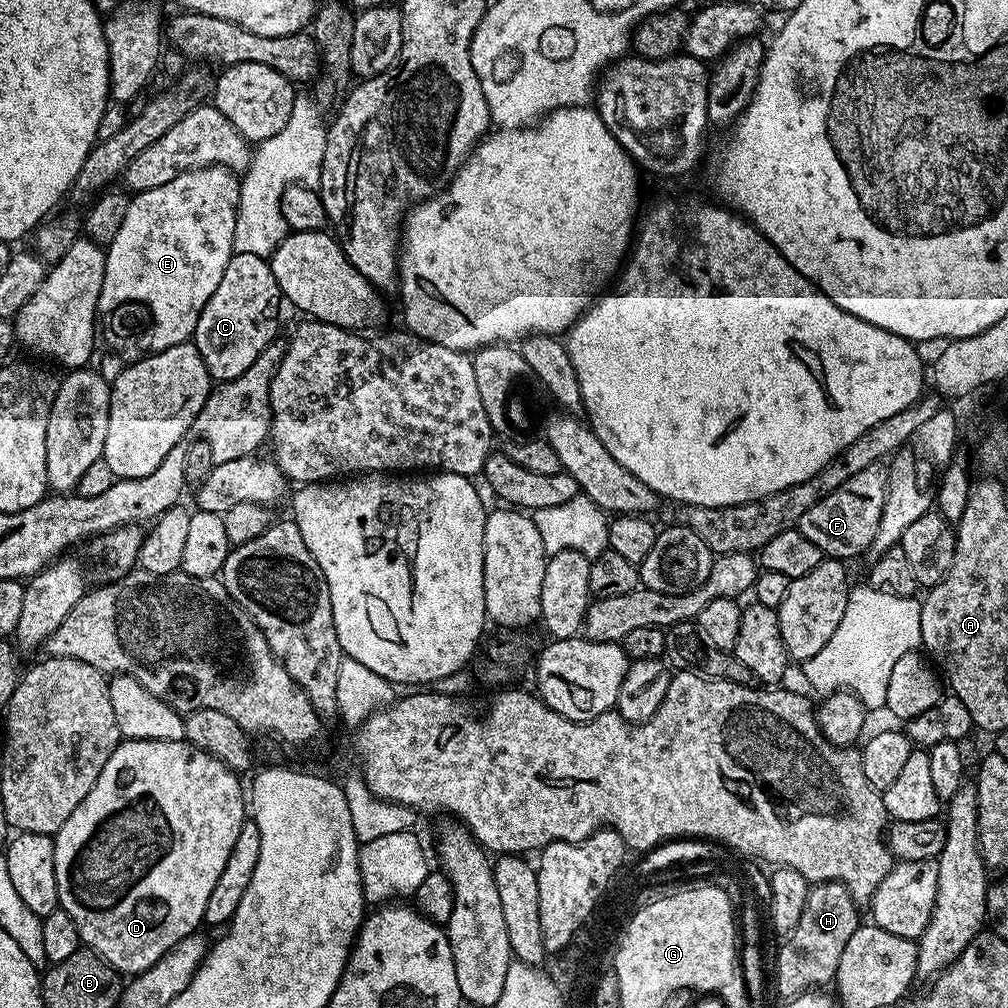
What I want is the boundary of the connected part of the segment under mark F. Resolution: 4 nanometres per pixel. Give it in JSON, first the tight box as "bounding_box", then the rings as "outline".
{"bounding_box":[798,463,888,561],"outline":[[[883,463],[866,466],[854,478],[846,478],[836,492],[826,494],[826,498],[819,500],[806,514],[802,514],[798,530],[818,550],[822,550],[825,557],[851,561],[851,556],[859,552],[867,553],[874,536],[878,531],[878,524],[882,519],[883,506],[886,502],[888,488],[888,470]]]}

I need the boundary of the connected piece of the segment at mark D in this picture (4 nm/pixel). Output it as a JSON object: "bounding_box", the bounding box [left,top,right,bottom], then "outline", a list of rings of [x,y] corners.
{"bounding_box":[54,740,246,978],"outline":[[[124,740],[110,754],[106,766],[102,766],[102,774],[98,774],[98,782],[78,802],[78,810],[66,818],[66,822],[56,832],[54,837],[54,874],[58,878],[58,898],[60,907],[74,918],[74,926],[78,926],[80,943],[85,949],[98,953],[101,958],[117,972],[131,978],[140,972],[145,972],[162,954],[170,951],[178,942],[182,942],[192,932],[201,927],[206,910],[206,902],[214,891],[214,885],[222,875],[222,869],[230,859],[230,850],[234,850],[242,826],[246,822],[246,792],[240,789],[241,777],[232,769],[227,768],[218,758],[206,754],[200,748],[195,748],[187,740],[166,742],[165,740]]]}

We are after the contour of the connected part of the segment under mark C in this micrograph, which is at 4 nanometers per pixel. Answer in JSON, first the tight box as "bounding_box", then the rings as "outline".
{"bounding_box":[194,254,282,381],"outline":[[[233,254],[230,262],[226,262],[218,290],[214,290],[210,302],[206,302],[200,311],[194,333],[196,349],[202,354],[202,362],[206,362],[206,370],[213,381],[233,380],[254,366],[258,354],[262,354],[262,350],[266,350],[266,346],[277,339],[276,323],[280,320],[280,304],[282,305],[280,287],[272,273],[271,263],[258,254]]]}

